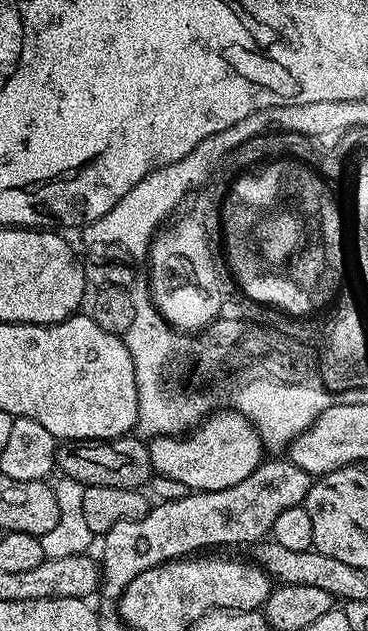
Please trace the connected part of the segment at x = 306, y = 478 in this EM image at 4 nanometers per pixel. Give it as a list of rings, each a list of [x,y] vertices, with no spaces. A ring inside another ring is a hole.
[[[271,457],[260,463],[256,471],[249,473],[245,481],[237,481],[237,485],[229,489],[183,493],[180,499],[167,499],[156,507],[154,504],[145,513],[145,517],[137,521],[117,521],[117,525],[113,525],[113,529],[109,529],[101,539],[101,595],[111,601],[118,601],[129,581],[133,581],[133,577],[162,563],[169,563],[172,559],[194,556],[202,552],[199,551],[202,547],[227,547],[230,543],[255,545],[266,540],[270,536],[273,521],[277,521],[277,517],[285,513],[285,509],[293,509],[306,500],[312,482],[312,475],[305,473],[305,469],[301,469],[296,463],[292,463],[290,458]]]

